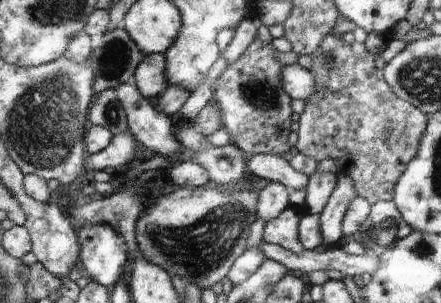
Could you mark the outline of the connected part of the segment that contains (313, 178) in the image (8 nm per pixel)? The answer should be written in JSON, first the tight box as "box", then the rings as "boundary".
{"box":[303,172,338,215],"boundary":[[[315,172],[309,176],[306,201],[303,204],[306,214],[320,215],[337,183],[338,178],[335,173]]]}

